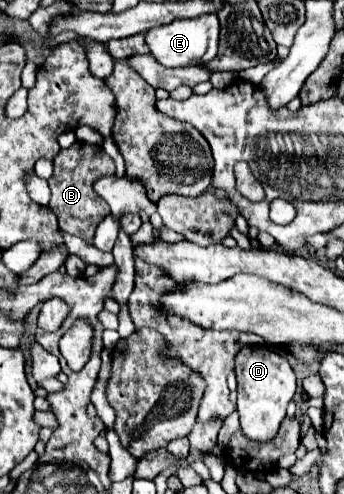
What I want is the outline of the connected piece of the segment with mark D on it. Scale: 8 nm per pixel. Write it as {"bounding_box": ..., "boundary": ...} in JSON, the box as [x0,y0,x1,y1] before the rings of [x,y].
{"bounding_box":[235,348,295,442],"boundary":[[[243,348],[235,358],[237,374],[237,412],[241,420],[241,432],[251,442],[271,442],[283,418],[287,416],[287,404],[295,394],[295,374],[283,354],[261,350],[261,348]]]}

